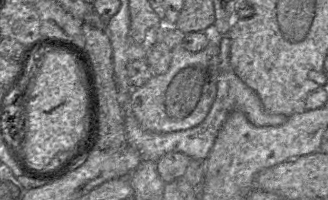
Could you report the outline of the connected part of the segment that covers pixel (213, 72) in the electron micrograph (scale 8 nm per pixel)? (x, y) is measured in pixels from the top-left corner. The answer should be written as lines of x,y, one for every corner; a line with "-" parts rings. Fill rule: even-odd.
177,32
176,39
170,39
171,62
168,70
161,75
153,75
143,86
134,88
129,94
133,115
141,128
154,133
170,133
193,128
204,121
217,94
220,75
219,38
212,35
212,42
200,52
190,52
182,46
185,34

